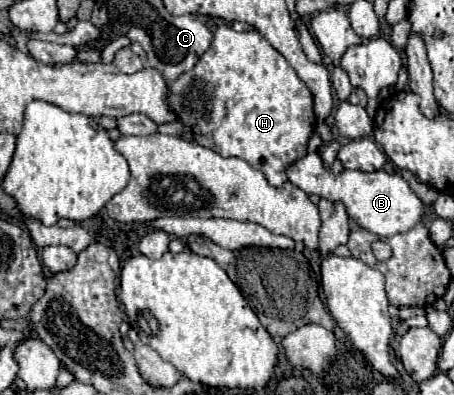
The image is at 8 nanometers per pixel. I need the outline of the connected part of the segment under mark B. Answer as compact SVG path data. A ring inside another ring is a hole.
M309 153L305 159L295 161L287 167L287 177L293 185L297 185L307 195L319 195L329 199L331 203L343 203L347 215L363 229L371 231L373 235L387 239L397 233L409 231L425 213L423 201L413 193L409 183L399 175L389 175L387 171L347 171L333 173L323 165L319 153Z

